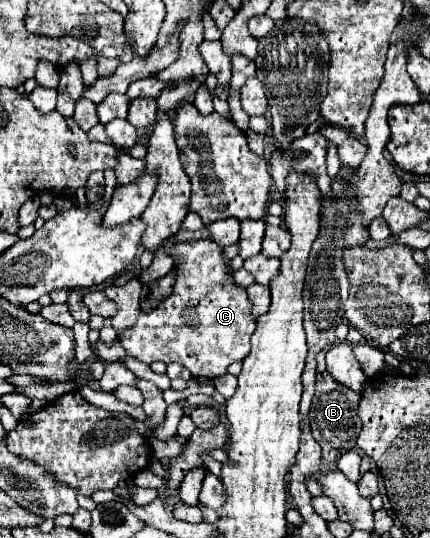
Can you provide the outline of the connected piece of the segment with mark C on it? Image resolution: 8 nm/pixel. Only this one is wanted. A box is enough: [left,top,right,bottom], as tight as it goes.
[118,239,256,377]

